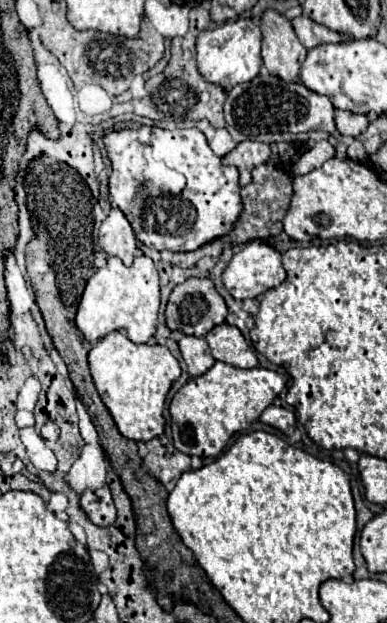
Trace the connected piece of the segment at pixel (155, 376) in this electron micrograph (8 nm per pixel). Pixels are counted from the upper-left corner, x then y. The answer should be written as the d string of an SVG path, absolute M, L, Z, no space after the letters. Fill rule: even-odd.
M122 331L106 335L98 341L90 355L90 373L100 393L100 399L114 417L118 431L132 441L150 441L164 433L166 395L172 383L180 377L180 365L168 347L162 345L136 345Z

